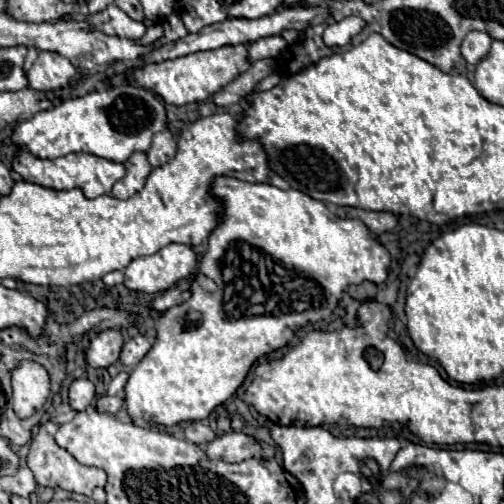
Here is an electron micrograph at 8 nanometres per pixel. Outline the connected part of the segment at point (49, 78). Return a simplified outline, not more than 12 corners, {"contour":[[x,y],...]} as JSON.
{"contour":[[40,52],[28,72],[30,88],[48,92],[76,76],[68,58]]}

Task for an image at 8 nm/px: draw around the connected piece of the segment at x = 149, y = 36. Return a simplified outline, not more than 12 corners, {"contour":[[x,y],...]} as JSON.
{"contour":[[160,24],[148,26],[138,44],[150,46],[164,36]]}

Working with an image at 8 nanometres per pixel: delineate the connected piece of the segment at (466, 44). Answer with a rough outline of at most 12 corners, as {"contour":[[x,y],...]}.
{"contour":[[470,32],[462,42],[462,56],[478,64],[490,52],[486,32]]}

